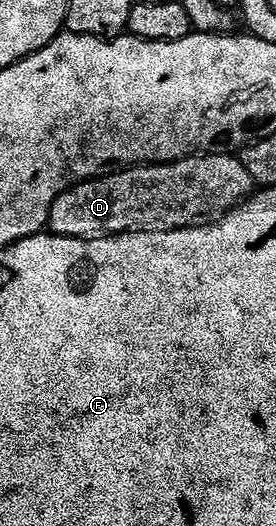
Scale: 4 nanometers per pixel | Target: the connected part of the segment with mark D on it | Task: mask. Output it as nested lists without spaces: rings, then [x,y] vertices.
[[[202,154],[170,164],[125,166],[98,179],[84,180],[59,194],[49,211],[47,228],[55,236],[82,238],[146,230],[170,232],[196,225],[202,218],[224,214],[245,203],[254,192],[247,166],[233,154]]]

